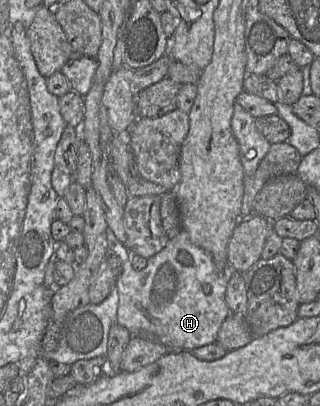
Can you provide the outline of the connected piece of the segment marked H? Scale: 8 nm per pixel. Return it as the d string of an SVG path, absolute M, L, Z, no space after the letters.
M181 228L177 236L169 240L159 253L149 258L146 268L140 271L133 268L132 253L127 246L121 243L111 230L107 230L106 235L109 251L118 256L122 262L122 272L116 283L119 293L117 324L127 328L132 336L158 341L167 346L170 351L192 351L217 341L221 325L230 314L225 301L230 273L220 272L212 257L191 242L185 229Z

